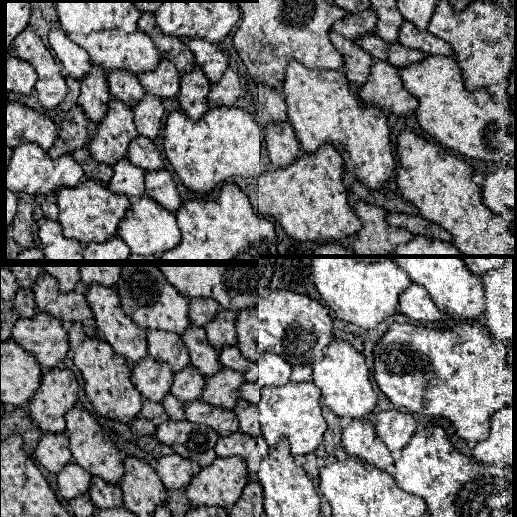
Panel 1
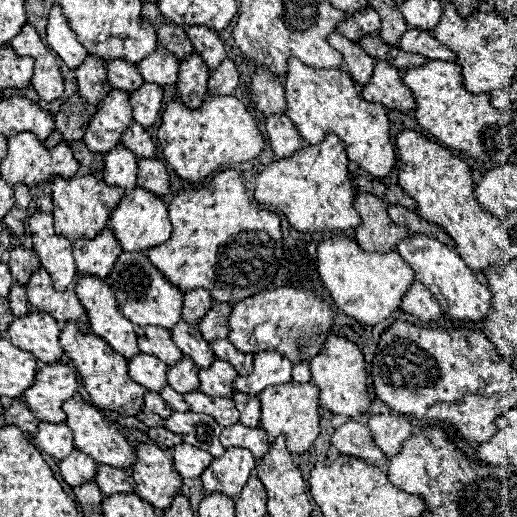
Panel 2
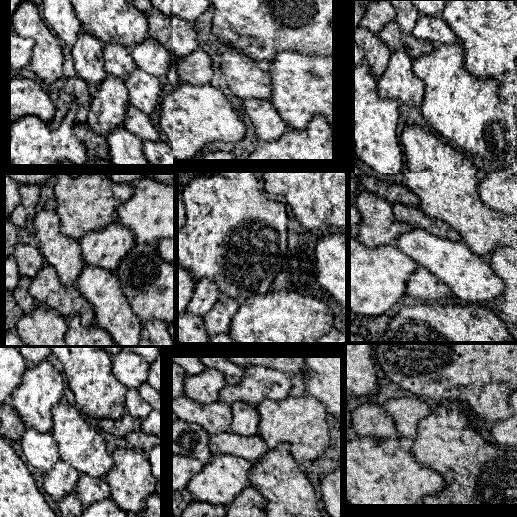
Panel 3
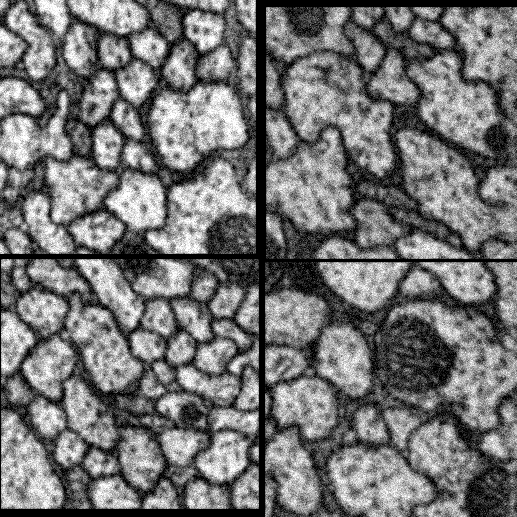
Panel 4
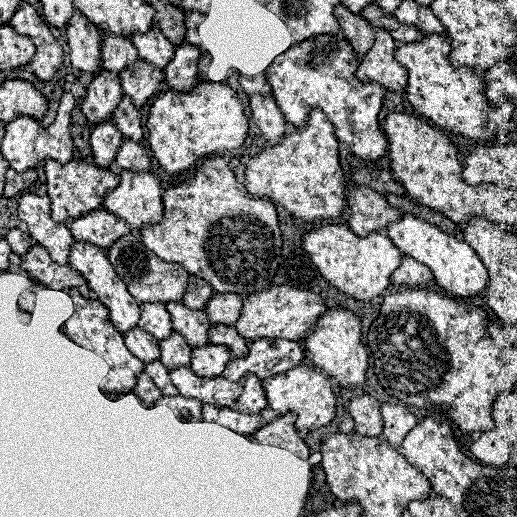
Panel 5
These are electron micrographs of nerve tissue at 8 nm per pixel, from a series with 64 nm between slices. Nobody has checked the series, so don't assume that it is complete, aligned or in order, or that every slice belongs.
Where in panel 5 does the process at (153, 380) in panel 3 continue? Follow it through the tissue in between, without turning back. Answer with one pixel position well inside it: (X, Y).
(175, 353)

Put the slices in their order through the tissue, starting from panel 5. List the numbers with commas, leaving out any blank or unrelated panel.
5, 4, 3, 2, 1

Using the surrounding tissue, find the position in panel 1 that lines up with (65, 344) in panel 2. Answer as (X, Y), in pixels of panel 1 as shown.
(69, 342)

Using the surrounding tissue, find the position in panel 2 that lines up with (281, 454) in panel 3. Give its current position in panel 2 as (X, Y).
(278, 442)

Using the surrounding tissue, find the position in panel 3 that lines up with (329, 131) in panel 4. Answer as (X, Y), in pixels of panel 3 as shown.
(315, 113)

